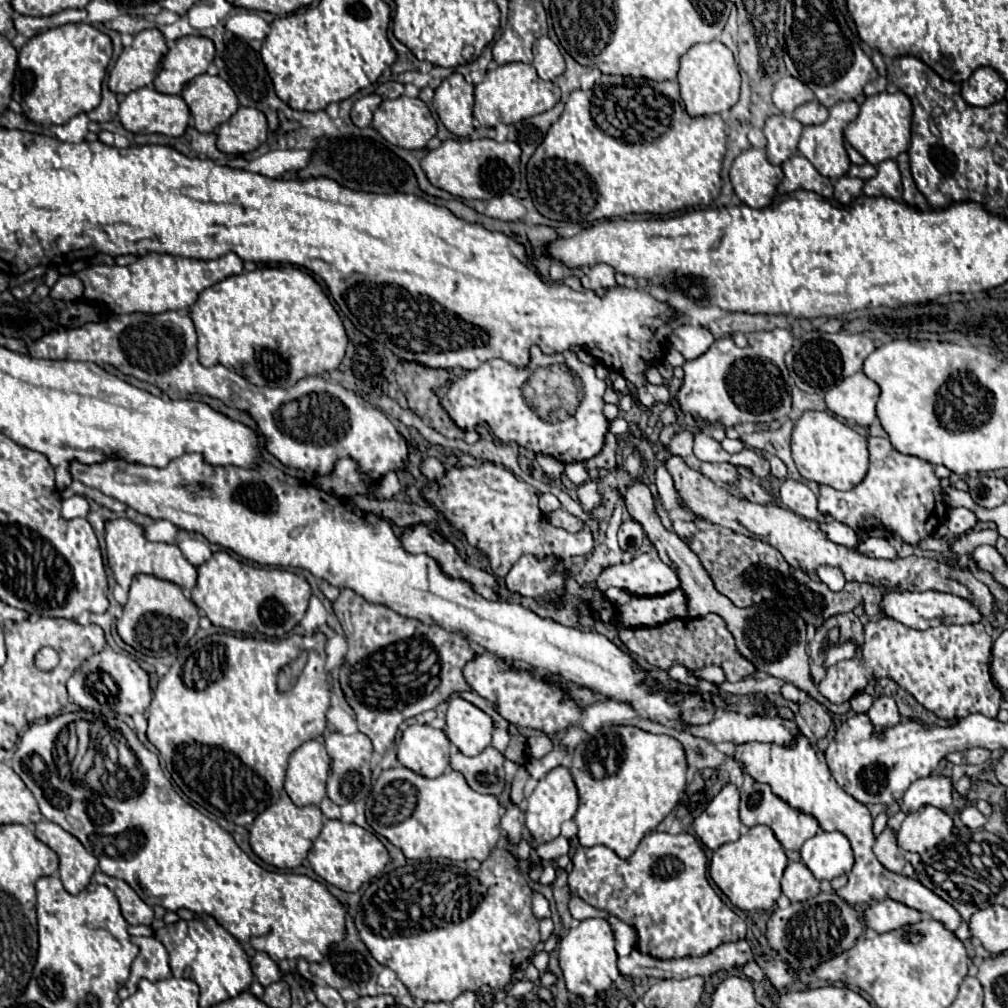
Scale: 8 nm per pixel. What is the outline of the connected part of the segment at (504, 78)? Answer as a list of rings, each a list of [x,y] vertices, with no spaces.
[[[507,63],[485,73],[483,81],[475,85],[475,107],[473,115],[481,125],[495,127],[497,123],[517,123],[527,117],[549,111],[561,97],[559,87],[543,81],[533,65],[527,63]]]

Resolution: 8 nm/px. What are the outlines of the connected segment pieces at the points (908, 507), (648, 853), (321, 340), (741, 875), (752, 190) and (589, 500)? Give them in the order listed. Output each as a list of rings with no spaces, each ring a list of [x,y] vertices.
[[[869,437],[869,453],[869,471],[857,487],[847,493],[841,493],[827,485],[821,487],[821,513],[833,515],[837,521],[853,527],[855,531],[859,531],[861,525],[867,527],[867,523],[877,521],[909,545],[917,545],[919,541],[929,537],[939,523],[937,509],[941,507],[941,487],[937,475],[933,473],[933,465],[919,457],[899,453],[897,449],[893,449],[891,441],[883,437]]]
[[[651,831],[641,839],[637,851],[627,859],[617,857],[611,849],[603,845],[579,847],[573,855],[569,887],[575,897],[583,899],[591,907],[607,911],[619,921],[633,925],[639,935],[639,951],[657,959],[703,957],[705,953],[717,949],[721,943],[739,941],[747,933],[745,921],[721,901],[721,897],[707,881],[707,857],[703,845],[697,841],[697,837],[689,833],[671,835]]]
[[[293,265],[257,267],[251,273],[227,277],[205,289],[199,295],[197,303],[191,307],[189,315],[199,337],[197,347],[201,365],[213,367],[221,363],[257,387],[289,389],[307,375],[331,373],[339,367],[347,349],[347,333],[343,321],[331,305],[327,293],[309,271]]]
[[[757,825],[745,829],[737,841],[725,843],[713,853],[709,875],[735,907],[743,911],[771,909],[781,895],[781,877],[785,867],[787,855],[775,833],[767,825]]]
[[[751,147],[743,151],[731,165],[733,189],[737,197],[753,209],[767,207],[773,201],[781,179],[781,167],[771,165],[763,149]]]
[[[589,481],[589,483],[579,485],[579,491],[577,491],[577,493],[579,493],[581,507],[583,507],[585,511],[591,511],[593,507],[597,507],[597,505],[601,505],[601,503],[603,503],[603,497],[599,495],[595,481]]]

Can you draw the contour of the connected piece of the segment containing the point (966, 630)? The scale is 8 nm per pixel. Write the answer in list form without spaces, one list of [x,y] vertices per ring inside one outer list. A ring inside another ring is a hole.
[[[883,617],[877,623],[869,623],[865,627],[865,645],[861,659],[841,661],[825,671],[825,679],[819,681],[817,689],[823,697],[827,697],[831,703],[845,703],[855,693],[861,693],[871,679],[889,677],[899,687],[909,691],[927,711],[935,713],[937,717],[951,721],[951,719],[963,719],[971,713],[983,713],[987,717],[997,717],[999,703],[1001,703],[1001,691],[993,683],[989,675],[989,663],[991,663],[991,645],[993,639],[985,631],[985,625],[939,625],[931,627],[927,631],[911,629],[891,617]]]

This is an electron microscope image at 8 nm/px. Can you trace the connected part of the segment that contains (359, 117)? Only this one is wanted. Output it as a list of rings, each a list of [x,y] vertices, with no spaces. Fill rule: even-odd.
[[[375,93],[367,95],[367,97],[361,97],[353,109],[351,109],[351,121],[357,125],[357,127],[369,127],[371,125],[371,119],[373,119],[373,111],[379,107],[383,99]]]

